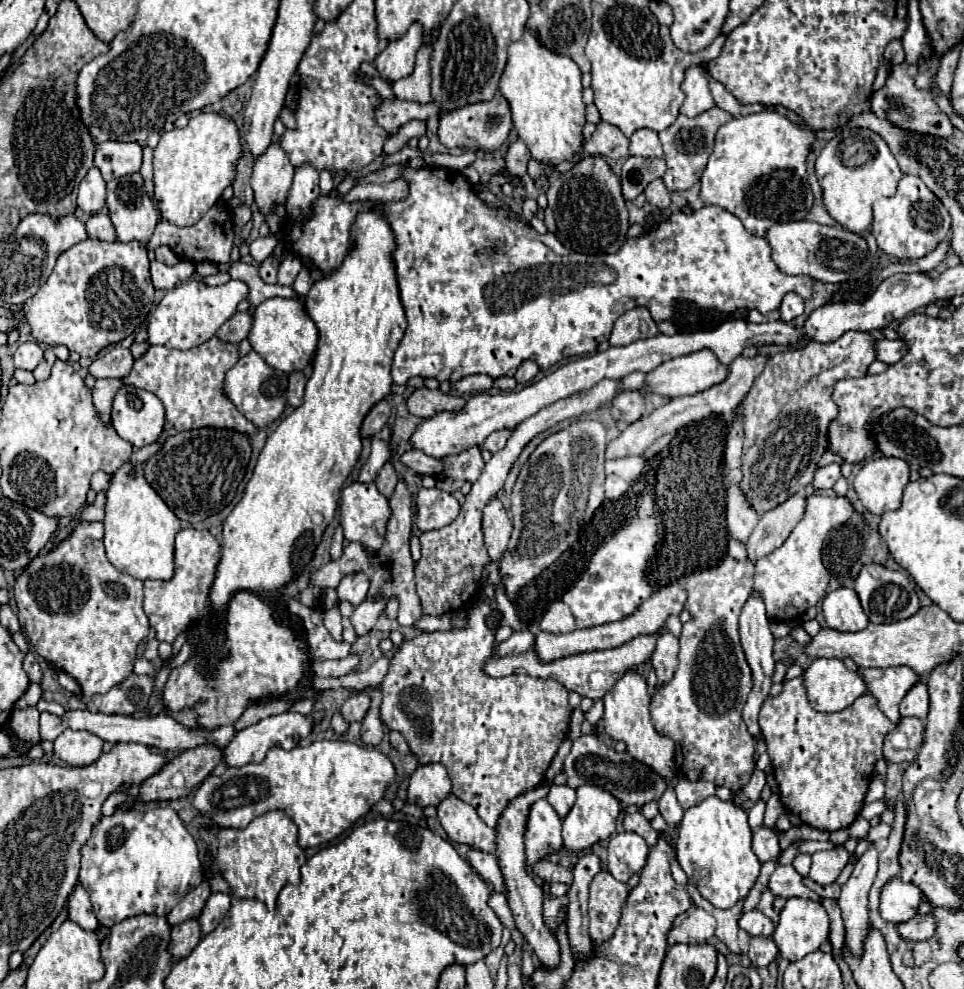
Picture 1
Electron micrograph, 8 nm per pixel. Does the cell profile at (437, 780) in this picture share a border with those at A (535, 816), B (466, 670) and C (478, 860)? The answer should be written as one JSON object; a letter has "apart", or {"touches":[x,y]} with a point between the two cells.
{"A":"apart","B":{"touches":[445,769]},"C":"apart"}

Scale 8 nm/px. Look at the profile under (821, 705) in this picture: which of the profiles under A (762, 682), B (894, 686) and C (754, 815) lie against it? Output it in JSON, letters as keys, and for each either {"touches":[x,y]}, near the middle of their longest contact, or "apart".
{"A":"apart","B":{"touches":[863,681]},"C":"apart"}

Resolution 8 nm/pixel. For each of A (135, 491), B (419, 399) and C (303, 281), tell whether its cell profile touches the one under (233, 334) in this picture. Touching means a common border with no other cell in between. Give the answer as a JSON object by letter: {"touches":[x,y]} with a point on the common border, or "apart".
{"A":"apart","B":"apart","C":"apart"}

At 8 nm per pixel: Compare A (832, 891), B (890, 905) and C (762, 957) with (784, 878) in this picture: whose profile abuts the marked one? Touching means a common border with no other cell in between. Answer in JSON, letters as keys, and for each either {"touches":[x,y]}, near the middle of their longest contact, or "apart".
{"A":{"touches":[816,893]},"B":"apart","C":"apart"}

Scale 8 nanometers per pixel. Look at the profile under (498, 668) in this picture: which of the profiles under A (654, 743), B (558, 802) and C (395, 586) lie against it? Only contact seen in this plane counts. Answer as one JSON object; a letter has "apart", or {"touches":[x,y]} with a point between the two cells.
{"A":{"touches":[617,681]},"B":"apart","C":"apart"}

